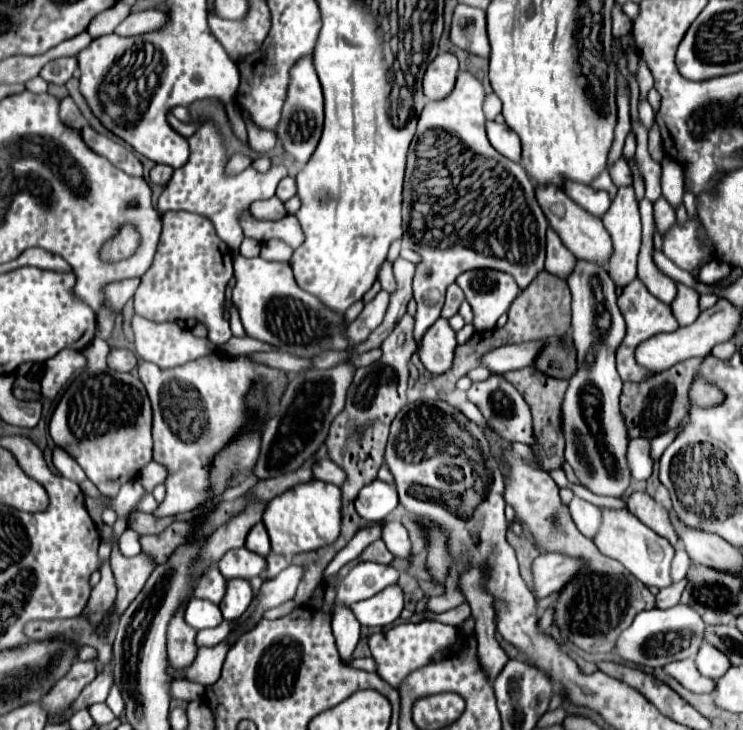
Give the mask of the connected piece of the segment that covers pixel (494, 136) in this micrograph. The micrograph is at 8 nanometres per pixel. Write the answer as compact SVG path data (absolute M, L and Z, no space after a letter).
M488 122L486 132L488 132L490 144L502 156L506 156L512 162L520 162L520 138L518 138L518 134L514 134L506 124L498 124L498 122Z

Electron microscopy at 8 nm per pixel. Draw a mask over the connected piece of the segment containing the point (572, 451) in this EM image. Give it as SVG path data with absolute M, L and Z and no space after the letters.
M578 260L574 276L568 278L572 292L572 340L578 350L578 372L570 378L562 404L562 430L566 438L566 462L588 490L614 496L628 488L626 426L618 408L622 380L616 372L616 348L624 338L626 324L616 306L616 286L606 270Z

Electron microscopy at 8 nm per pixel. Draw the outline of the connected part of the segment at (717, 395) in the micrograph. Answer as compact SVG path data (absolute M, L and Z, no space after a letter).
M698 380L696 384L692 384L690 388L690 398L694 400L694 404L702 404L702 406L716 406L722 402L722 392L714 386L704 384L702 380Z

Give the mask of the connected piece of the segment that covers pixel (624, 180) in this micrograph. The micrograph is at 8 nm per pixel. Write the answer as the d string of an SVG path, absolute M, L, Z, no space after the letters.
M620 156L614 164L608 166L608 172L610 172L610 178L616 186L628 186L632 184L632 172L624 160L624 156Z

